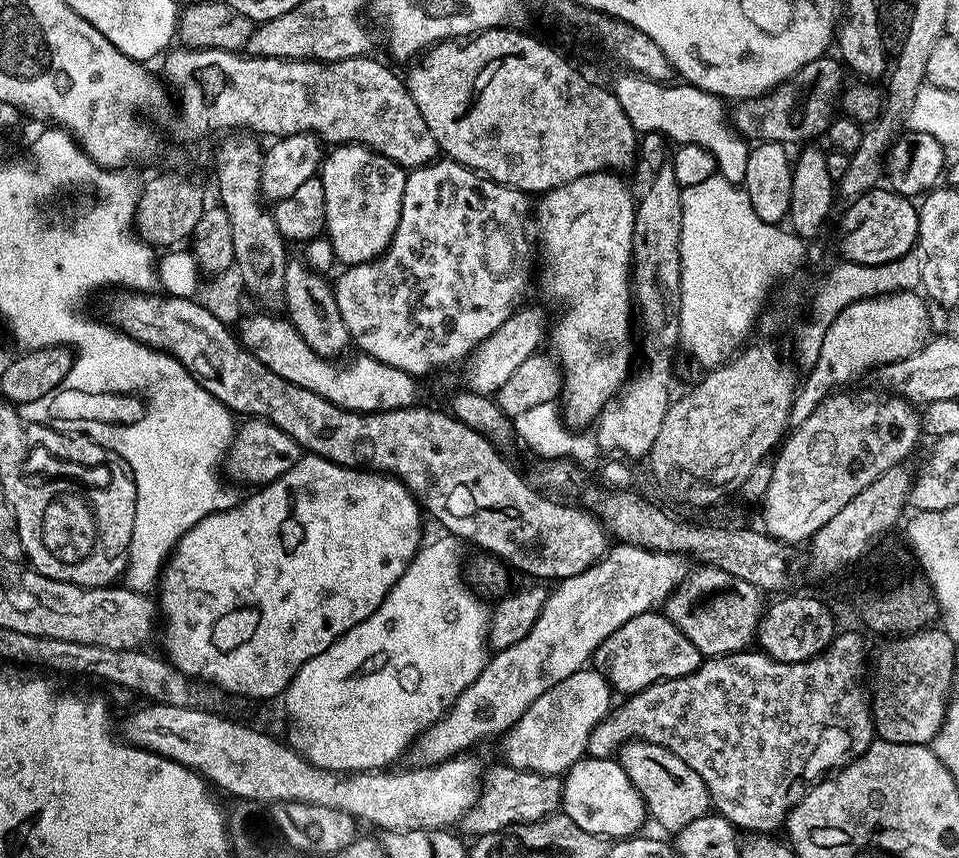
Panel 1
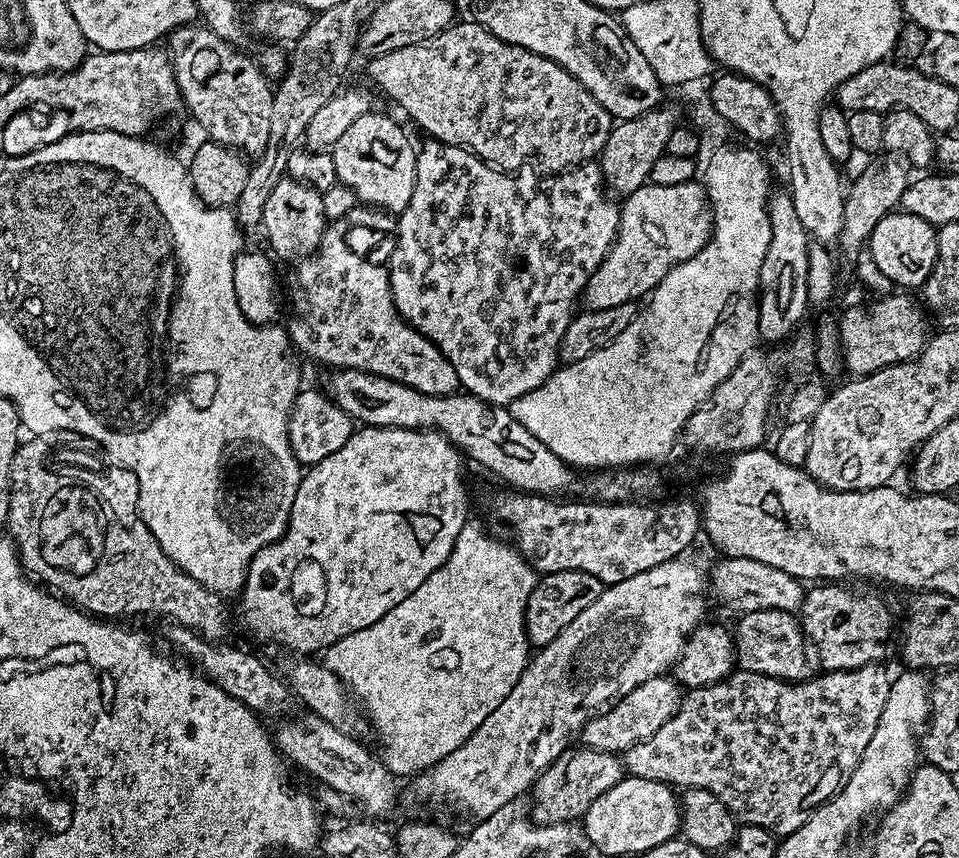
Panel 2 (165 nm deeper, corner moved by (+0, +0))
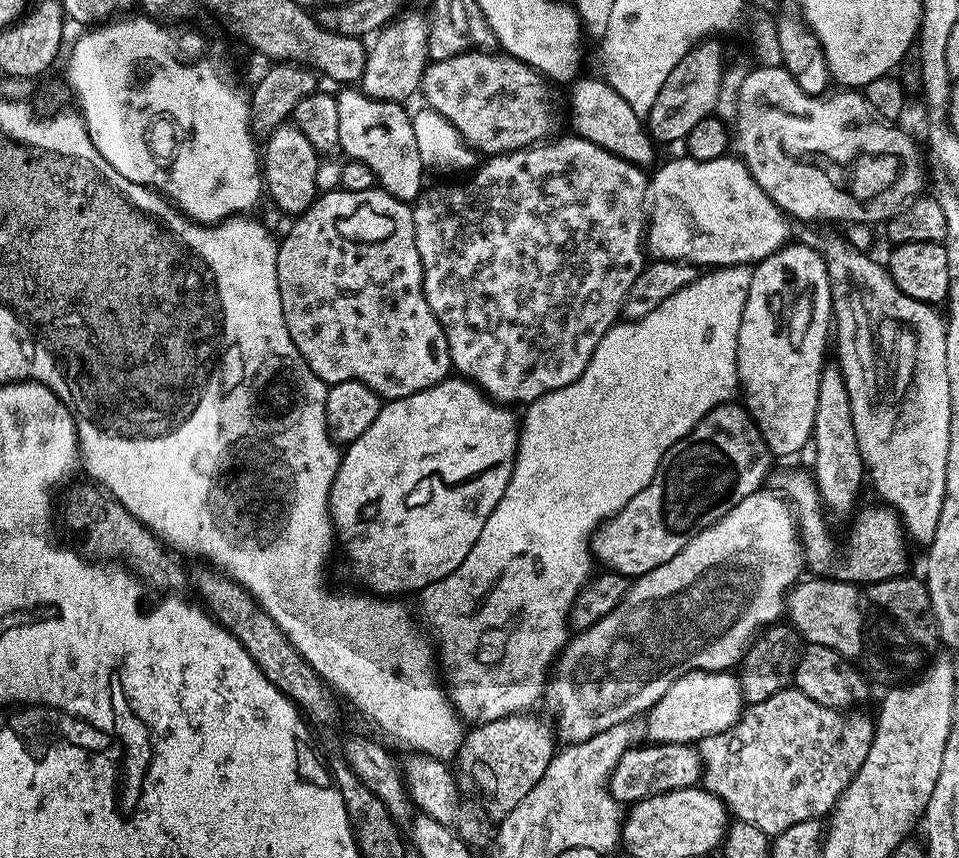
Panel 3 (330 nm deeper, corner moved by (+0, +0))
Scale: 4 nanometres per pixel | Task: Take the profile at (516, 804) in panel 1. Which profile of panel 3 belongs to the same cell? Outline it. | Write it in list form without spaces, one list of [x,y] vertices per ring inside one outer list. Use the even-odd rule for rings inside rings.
[[[645,743],[645,748],[633,746],[618,760],[618,766],[608,779],[612,797],[622,806],[631,806],[654,794],[666,794],[670,790],[694,788],[701,783],[704,763],[696,744]]]

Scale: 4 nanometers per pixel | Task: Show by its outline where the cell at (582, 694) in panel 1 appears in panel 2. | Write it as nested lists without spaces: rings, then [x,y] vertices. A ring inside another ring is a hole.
[[[671,675],[650,678],[650,682],[630,690],[630,694],[616,701],[611,708],[605,708],[590,722],[586,722],[582,733],[583,747],[599,752],[622,754],[630,746],[650,738],[650,734],[654,734],[658,726],[662,726],[662,722],[666,722],[675,714],[681,699],[681,685],[677,684]]]

